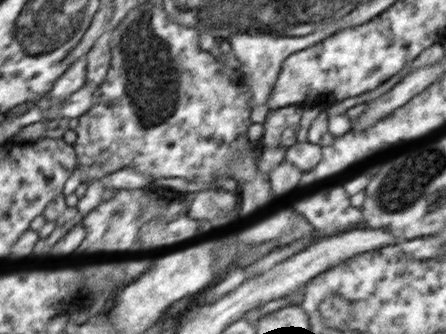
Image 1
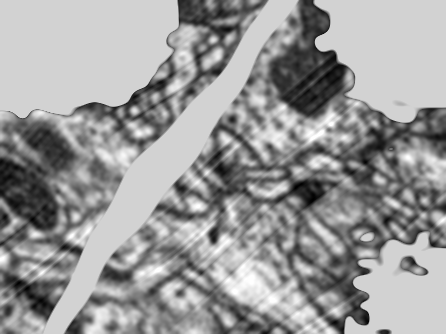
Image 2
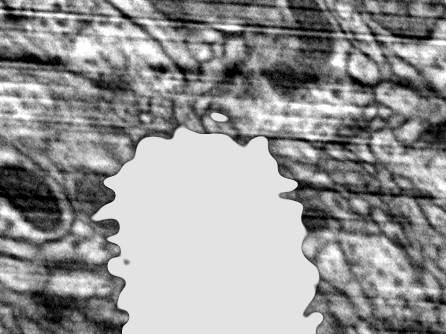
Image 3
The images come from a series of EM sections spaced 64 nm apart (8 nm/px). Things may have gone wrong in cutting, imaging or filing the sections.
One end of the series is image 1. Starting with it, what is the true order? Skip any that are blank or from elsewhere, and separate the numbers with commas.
1, 2, 3

